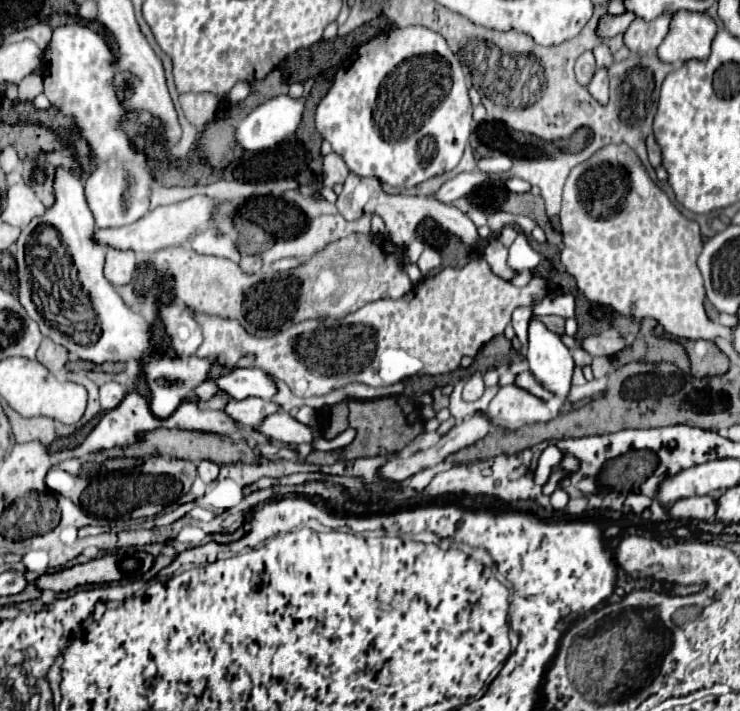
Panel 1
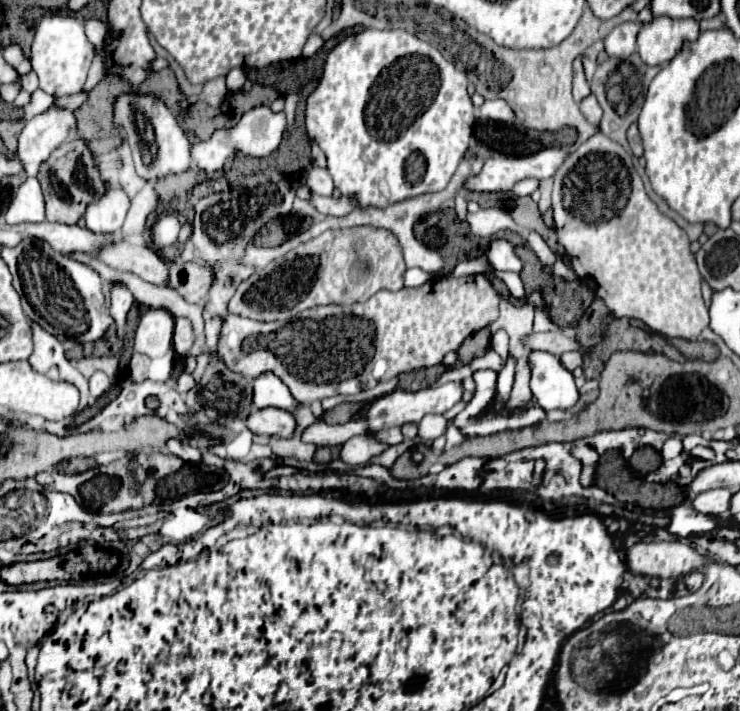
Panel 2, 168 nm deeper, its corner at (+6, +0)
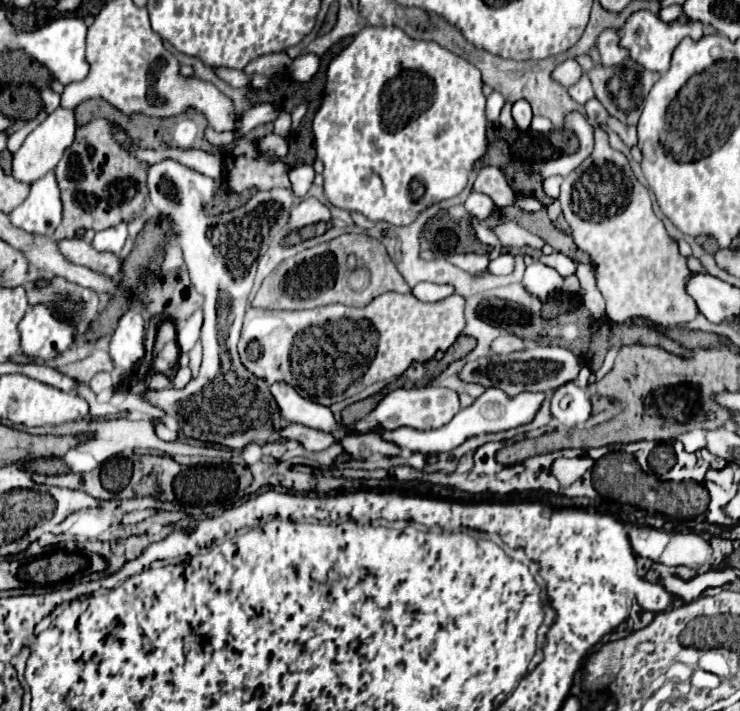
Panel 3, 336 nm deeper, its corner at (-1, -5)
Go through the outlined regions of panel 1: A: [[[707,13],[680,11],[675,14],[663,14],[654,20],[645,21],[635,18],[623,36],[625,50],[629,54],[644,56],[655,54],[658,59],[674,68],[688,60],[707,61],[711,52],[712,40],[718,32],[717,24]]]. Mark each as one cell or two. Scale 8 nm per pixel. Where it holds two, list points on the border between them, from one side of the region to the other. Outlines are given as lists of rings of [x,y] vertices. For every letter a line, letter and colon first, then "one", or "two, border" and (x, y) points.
A: two, border (672, 15), (662, 42), (656, 48), (655, 53)

